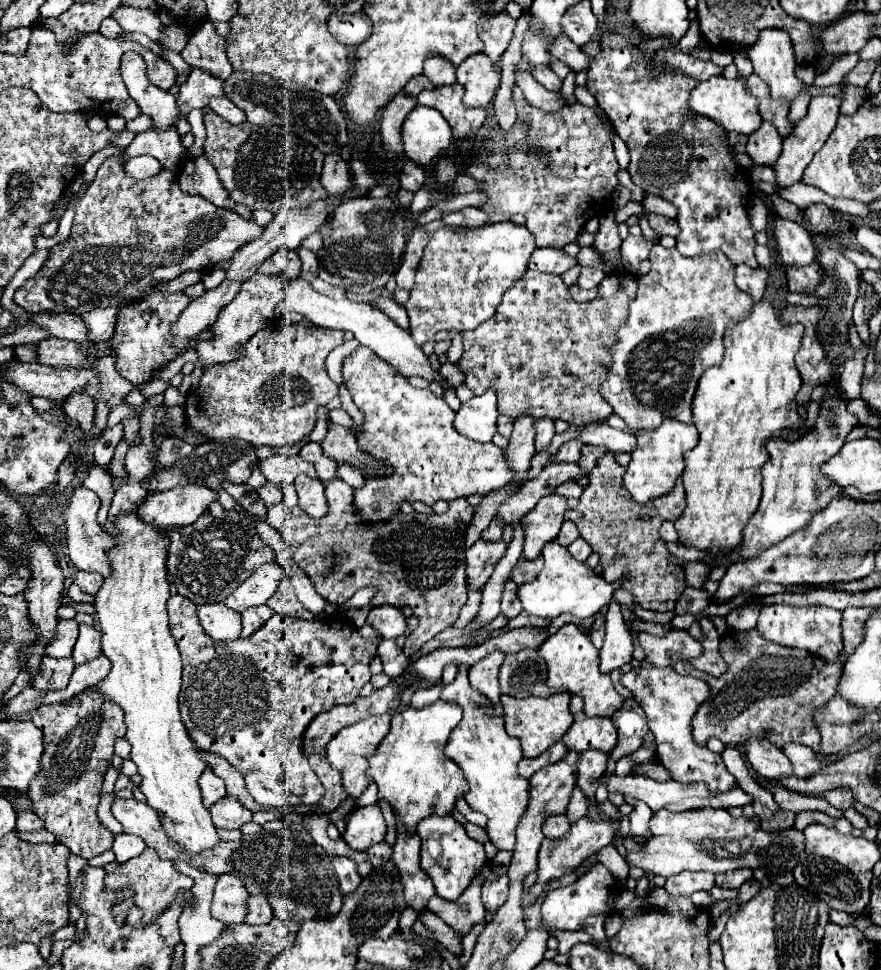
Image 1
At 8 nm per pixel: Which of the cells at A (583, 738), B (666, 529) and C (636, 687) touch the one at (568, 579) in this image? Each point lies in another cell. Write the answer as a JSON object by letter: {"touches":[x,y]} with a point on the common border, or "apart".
{"A":"apart","B":"apart","C":"apart"}

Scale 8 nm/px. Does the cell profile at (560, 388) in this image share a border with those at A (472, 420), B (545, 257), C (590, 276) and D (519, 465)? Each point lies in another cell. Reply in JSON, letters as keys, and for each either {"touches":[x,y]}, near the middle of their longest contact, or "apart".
{"A":{"touches":[495,396]},"B":{"touches":[543,273]},"C":{"touches":[602,280]},"D":{"touches":[527,416]}}

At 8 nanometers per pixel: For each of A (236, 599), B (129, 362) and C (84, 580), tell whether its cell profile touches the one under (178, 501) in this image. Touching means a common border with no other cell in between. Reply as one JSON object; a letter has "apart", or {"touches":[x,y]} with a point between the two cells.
{"A":"apart","B":"apart","C":"apart"}

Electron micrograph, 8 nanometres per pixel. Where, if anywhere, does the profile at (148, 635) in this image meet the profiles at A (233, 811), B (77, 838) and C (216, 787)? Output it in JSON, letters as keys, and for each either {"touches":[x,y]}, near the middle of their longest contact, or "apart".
{"A":{"touches":[211,818]},"B":{"touches":[117,704]},"C":{"touches":[199,790]}}

